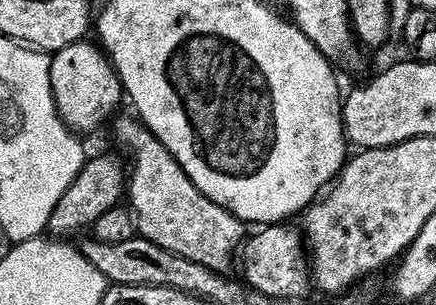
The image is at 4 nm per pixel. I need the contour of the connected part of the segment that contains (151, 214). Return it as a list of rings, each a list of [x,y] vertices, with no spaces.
[[[135,115],[119,116],[111,121],[112,132],[118,143],[132,147],[132,164],[130,160],[130,171],[126,176],[126,200],[134,217],[135,231],[145,240],[162,246],[162,250],[170,250],[214,272],[227,273],[245,239],[245,221],[228,208],[218,206],[218,202],[206,198],[206,194],[190,182],[170,150],[166,150],[166,146],[158,142],[156,135],[149,132]]]

